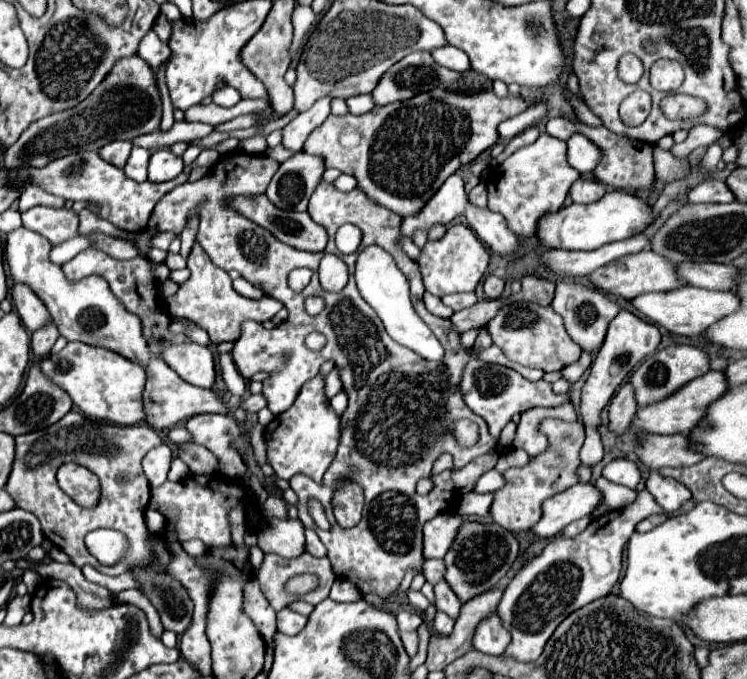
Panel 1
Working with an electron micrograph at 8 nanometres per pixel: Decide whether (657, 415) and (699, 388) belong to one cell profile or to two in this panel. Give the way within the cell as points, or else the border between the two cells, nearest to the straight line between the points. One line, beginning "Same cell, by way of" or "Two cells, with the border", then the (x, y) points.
Same cell, by way of (678, 401)

